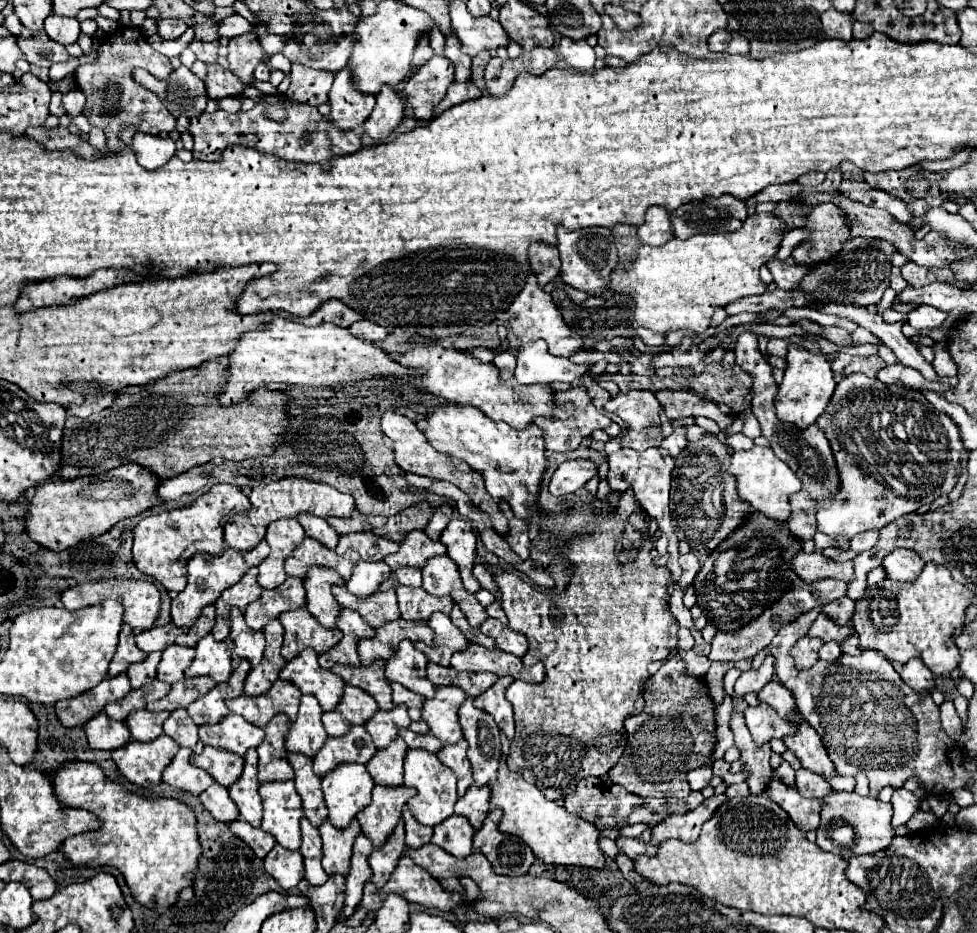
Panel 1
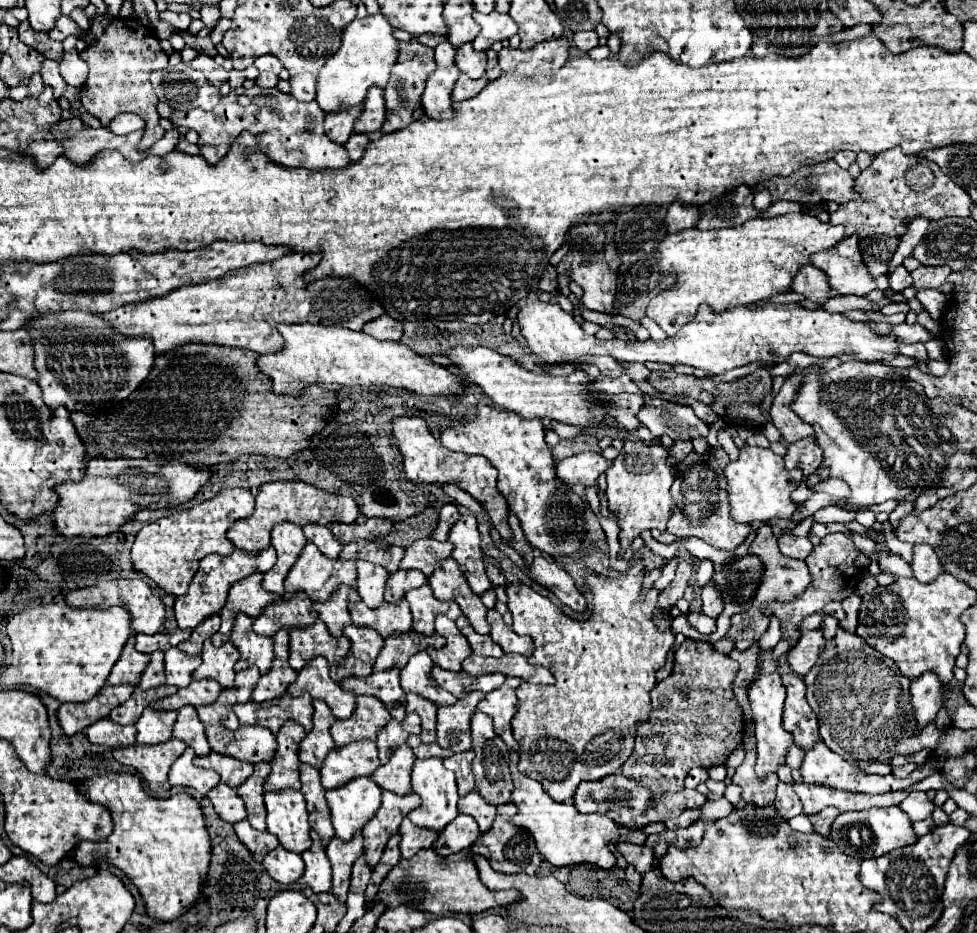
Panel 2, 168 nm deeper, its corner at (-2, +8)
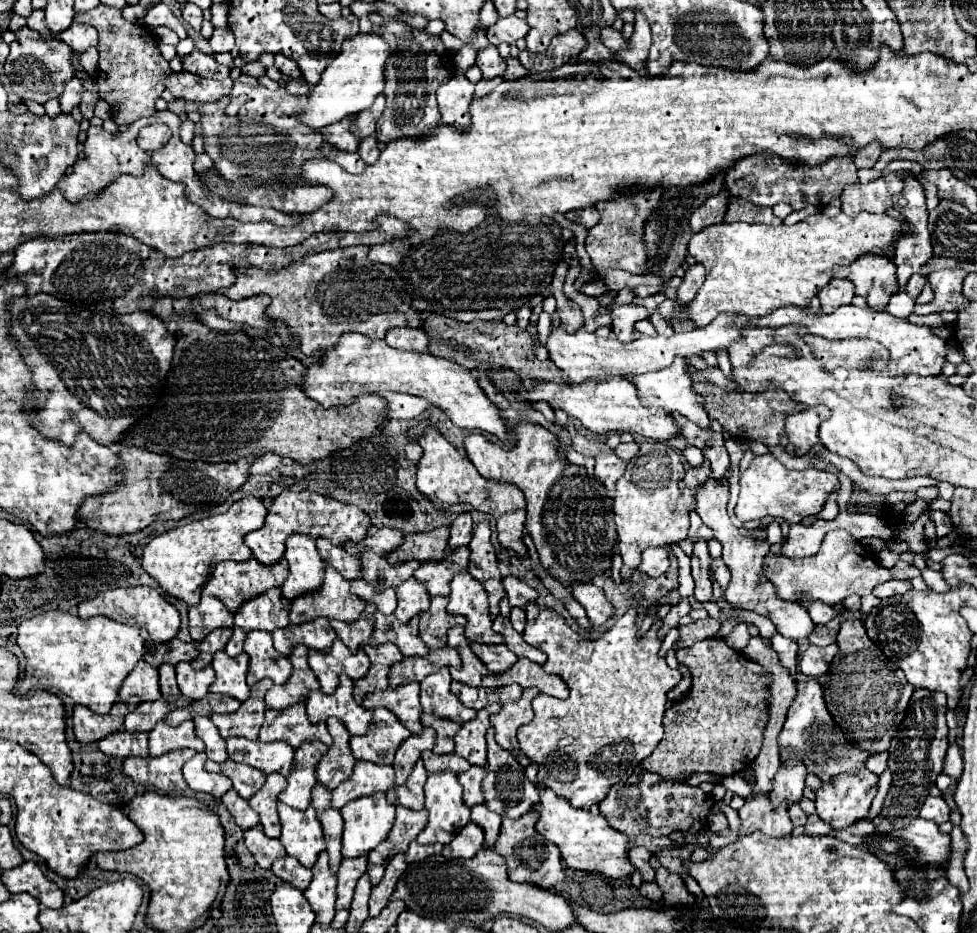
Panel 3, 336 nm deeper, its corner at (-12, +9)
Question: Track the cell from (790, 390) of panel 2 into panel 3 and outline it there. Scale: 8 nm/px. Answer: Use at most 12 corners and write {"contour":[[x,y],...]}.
{"contour":[[803,408],[785,418],[785,432],[805,456],[819,442],[821,412]]}

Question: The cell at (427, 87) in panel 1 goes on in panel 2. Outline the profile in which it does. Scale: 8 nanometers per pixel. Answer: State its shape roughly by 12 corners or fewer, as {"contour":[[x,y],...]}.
{"contour":[[457,67],[437,69],[421,97],[431,119],[453,115]]}

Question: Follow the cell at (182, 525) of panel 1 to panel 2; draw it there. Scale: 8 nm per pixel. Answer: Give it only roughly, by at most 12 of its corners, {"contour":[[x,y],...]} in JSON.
{"contour":[[249,489],[147,523],[131,563],[181,597],[205,555],[251,517]]}

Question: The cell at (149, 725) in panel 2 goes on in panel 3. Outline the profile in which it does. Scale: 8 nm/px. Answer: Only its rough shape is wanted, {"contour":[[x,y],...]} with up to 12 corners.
{"contour":[[161,720],[149,732],[149,756],[175,748],[205,748],[193,720],[169,726]]}

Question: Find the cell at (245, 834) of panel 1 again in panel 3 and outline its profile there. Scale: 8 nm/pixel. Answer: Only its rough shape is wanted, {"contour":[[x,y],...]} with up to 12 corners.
{"contour":[[261,826],[243,832],[245,846],[261,868],[285,856],[279,838],[263,834]]}

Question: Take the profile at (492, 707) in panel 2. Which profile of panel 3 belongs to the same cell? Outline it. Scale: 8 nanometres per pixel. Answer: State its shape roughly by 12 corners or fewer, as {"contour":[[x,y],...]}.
{"contour":[[525,688],[519,700],[503,704],[491,716],[495,740],[521,766],[529,758],[521,752],[517,728],[533,718],[531,700],[537,688]]}

